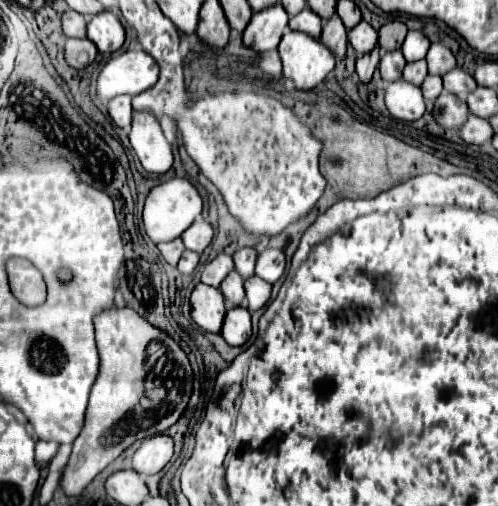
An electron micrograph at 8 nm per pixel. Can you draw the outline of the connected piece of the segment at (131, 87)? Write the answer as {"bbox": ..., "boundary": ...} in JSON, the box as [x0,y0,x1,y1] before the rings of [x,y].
{"bbox":[98,52,160,100],"boundary":[[[122,52],[102,68],[98,76],[98,96],[104,100],[120,94],[136,96],[156,84],[158,72],[160,68],[148,52]]]}

